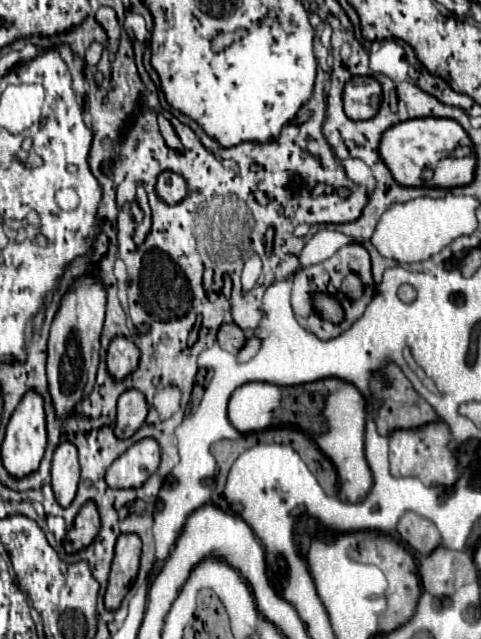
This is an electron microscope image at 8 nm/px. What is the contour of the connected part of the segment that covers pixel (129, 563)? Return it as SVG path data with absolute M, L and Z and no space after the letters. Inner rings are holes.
M135 533L119 535L115 545L115 559L109 573L109 585L105 593L105 607L109 611L115 611L121 605L131 583L135 581L139 569L139 555L141 539Z

